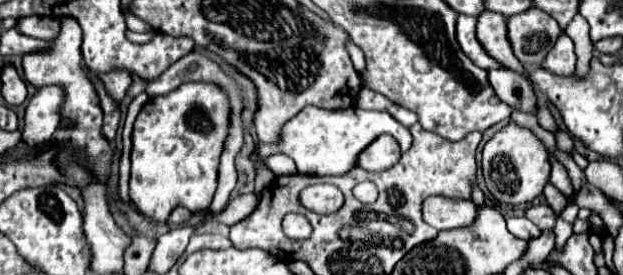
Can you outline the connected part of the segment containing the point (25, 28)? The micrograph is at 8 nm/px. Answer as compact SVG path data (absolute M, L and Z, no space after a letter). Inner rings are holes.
M28 16L28 18L20 18L20 32L26 36L34 36L34 38L42 38L52 42L58 34L60 34L60 22L58 18L38 18L38 16Z

